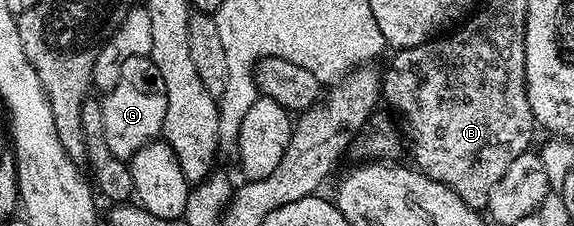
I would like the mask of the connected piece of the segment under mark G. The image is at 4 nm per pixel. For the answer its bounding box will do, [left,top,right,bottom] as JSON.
[101,56,167,160]

